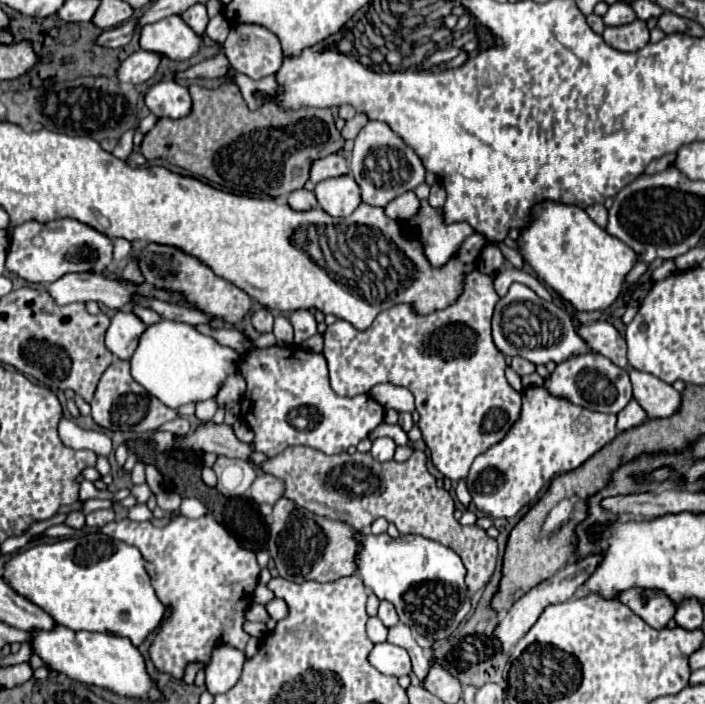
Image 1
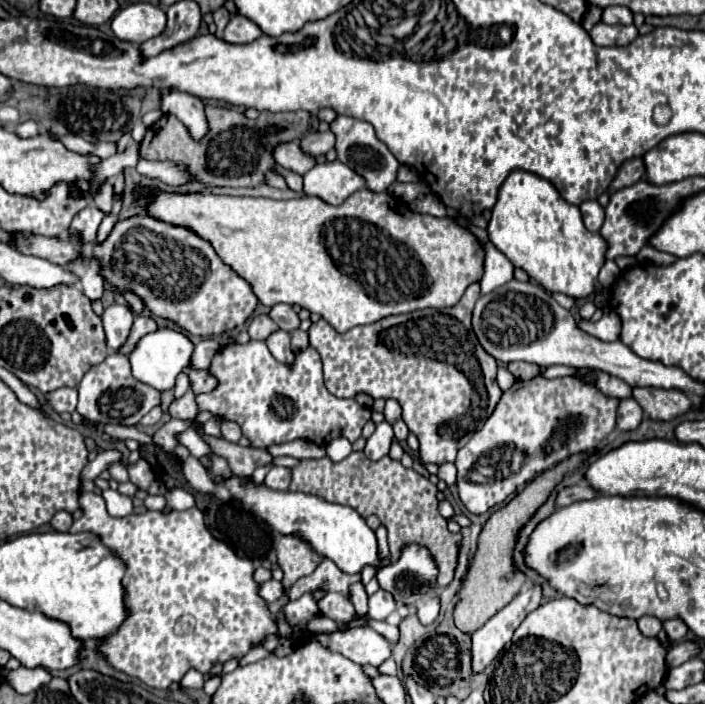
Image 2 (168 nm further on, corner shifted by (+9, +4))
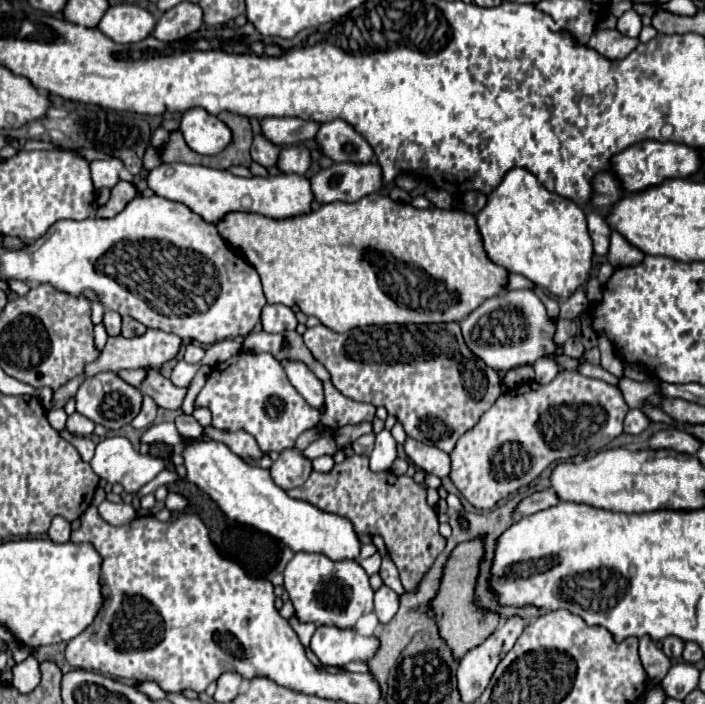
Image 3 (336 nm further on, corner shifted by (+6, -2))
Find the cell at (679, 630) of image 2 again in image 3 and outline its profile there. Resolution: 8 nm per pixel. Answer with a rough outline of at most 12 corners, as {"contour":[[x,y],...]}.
{"contour":[[666,637],[662,651],[678,659],[684,651],[680,637]]}

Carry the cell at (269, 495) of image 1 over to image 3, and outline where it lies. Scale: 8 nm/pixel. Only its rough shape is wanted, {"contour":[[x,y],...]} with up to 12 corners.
{"contour":[[298,449],[282,451],[270,467],[284,491],[302,485],[312,471]]}

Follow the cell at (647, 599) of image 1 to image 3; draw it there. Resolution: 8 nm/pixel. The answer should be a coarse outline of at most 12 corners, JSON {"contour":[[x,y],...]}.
{"contour":[[650,637],[640,639],[640,659],[652,683],[662,681],[670,659]]}

